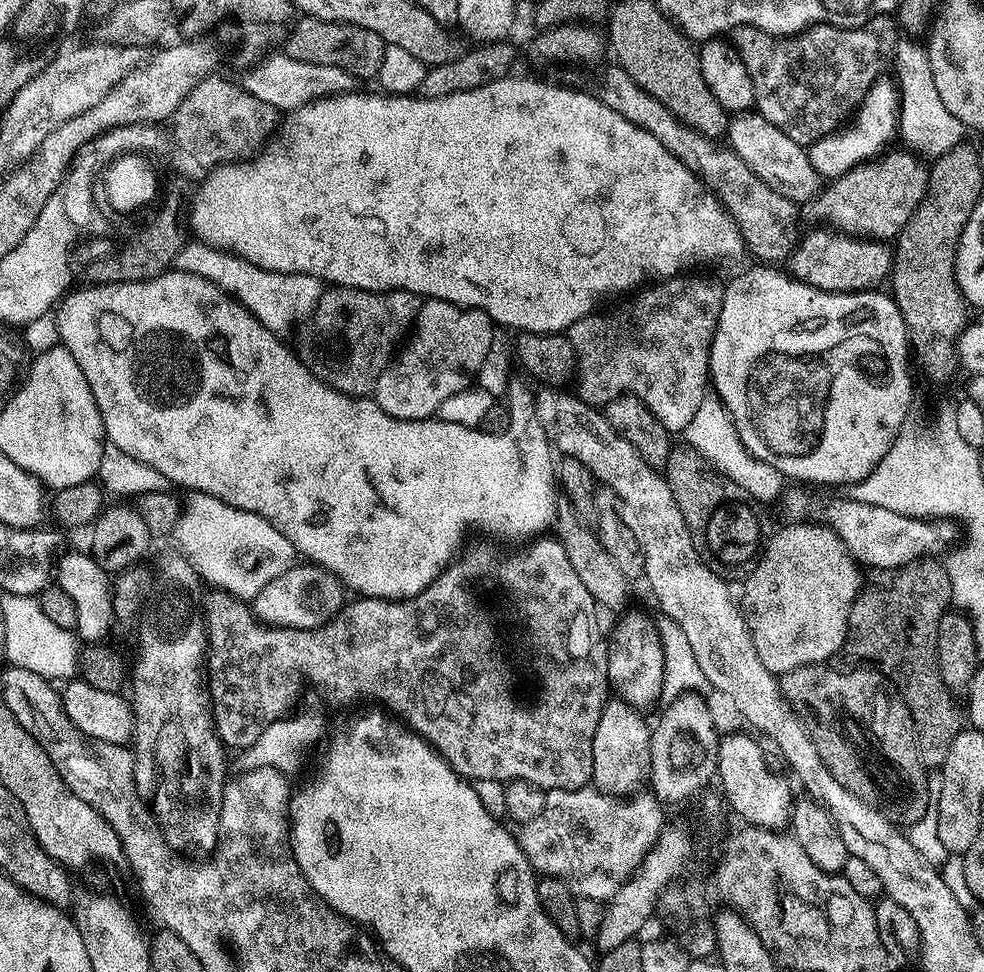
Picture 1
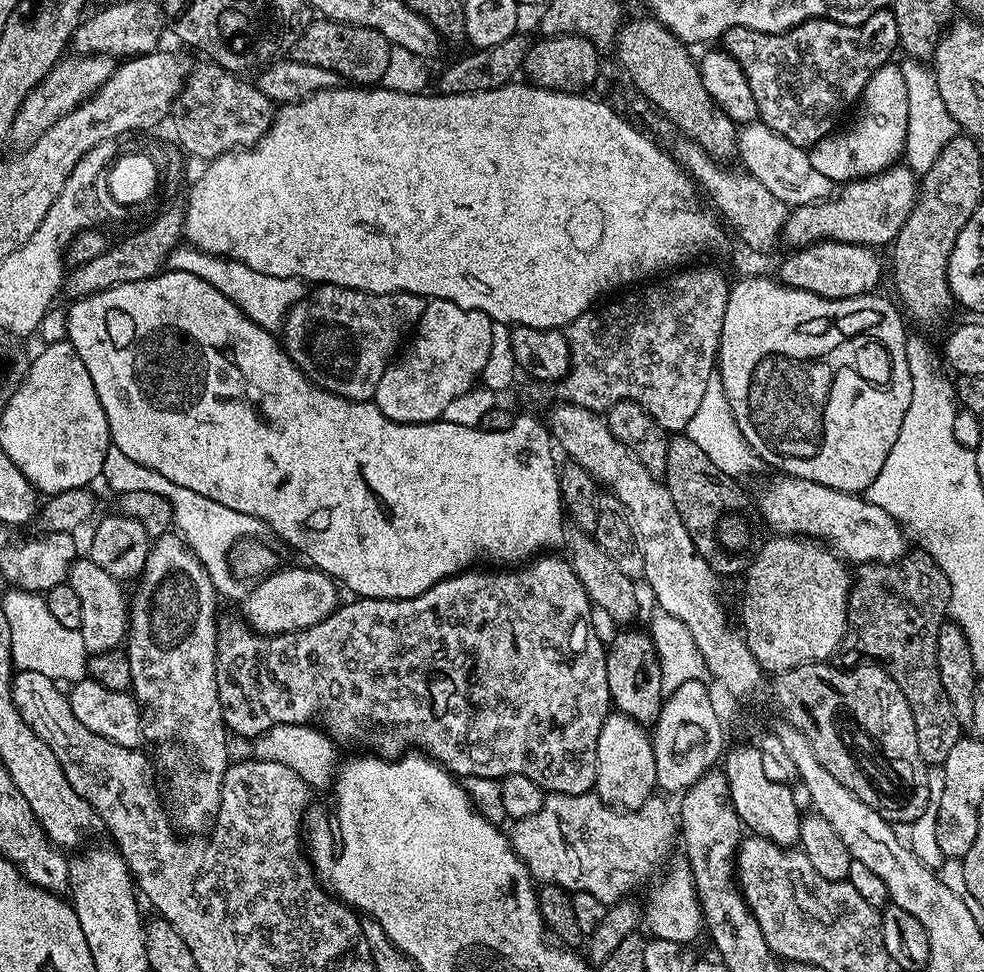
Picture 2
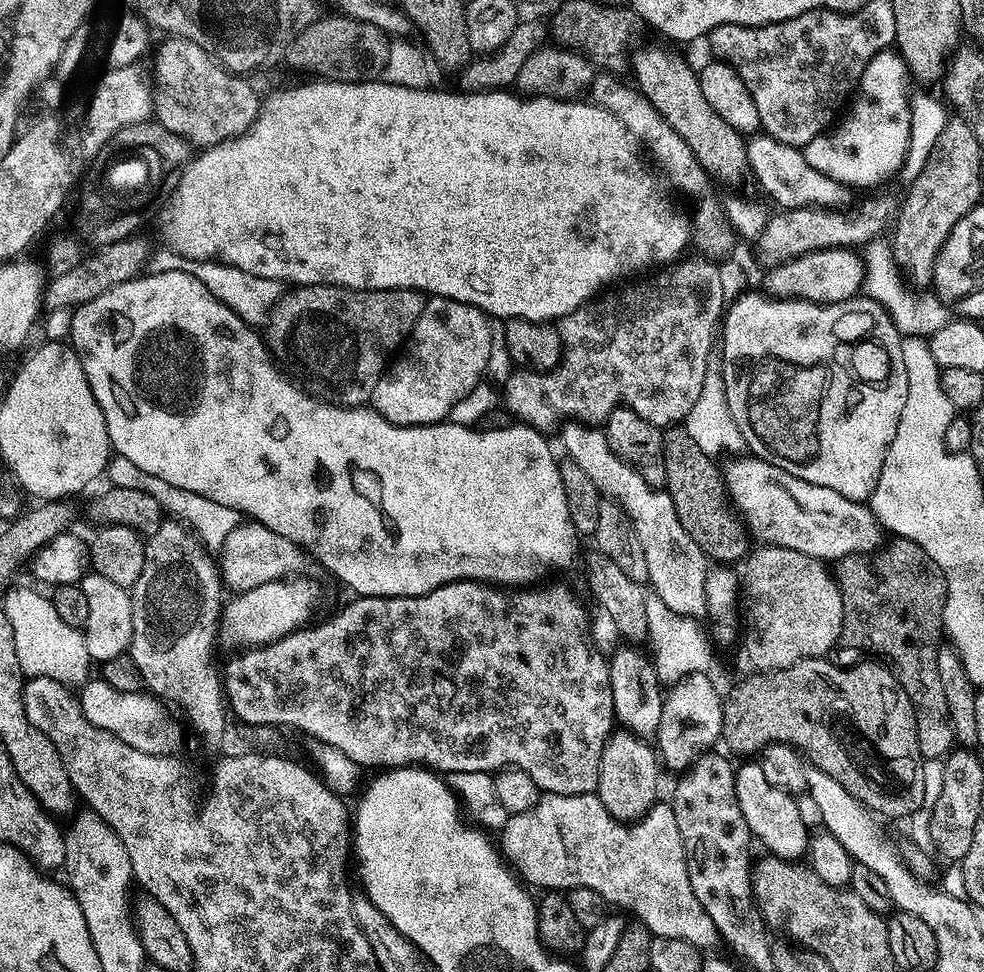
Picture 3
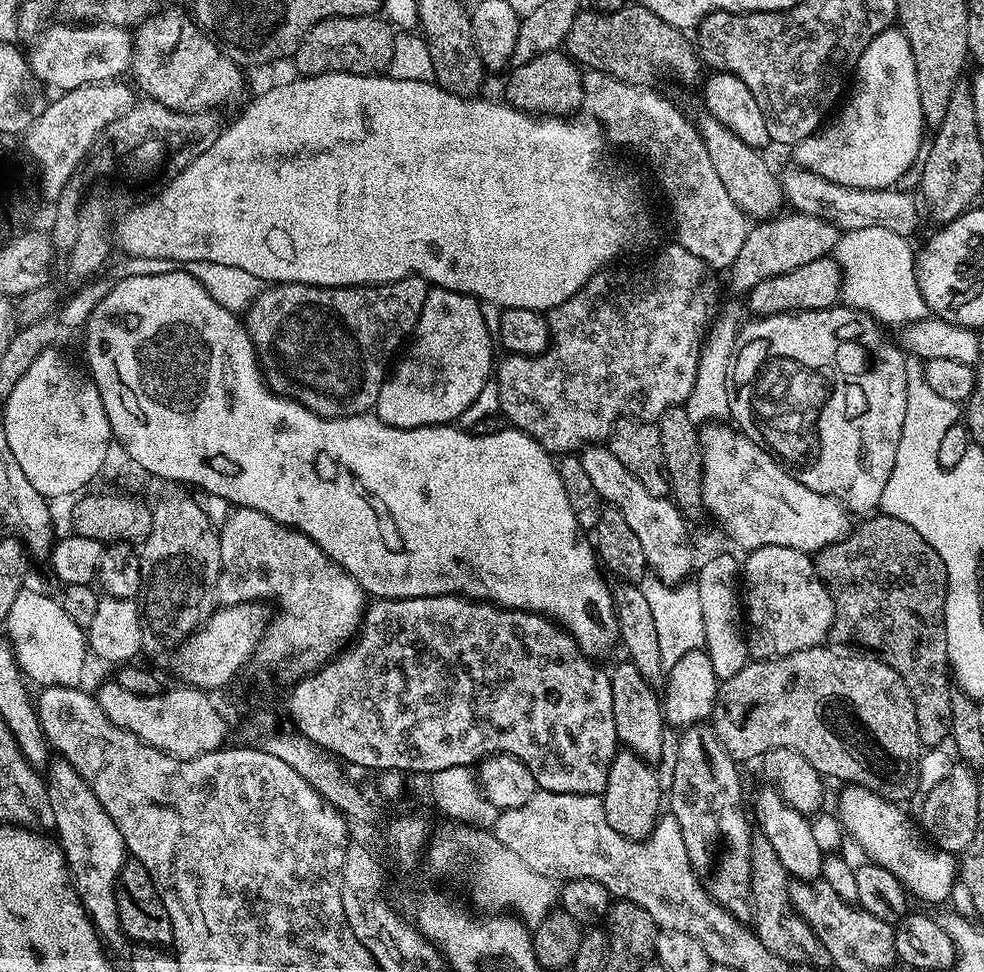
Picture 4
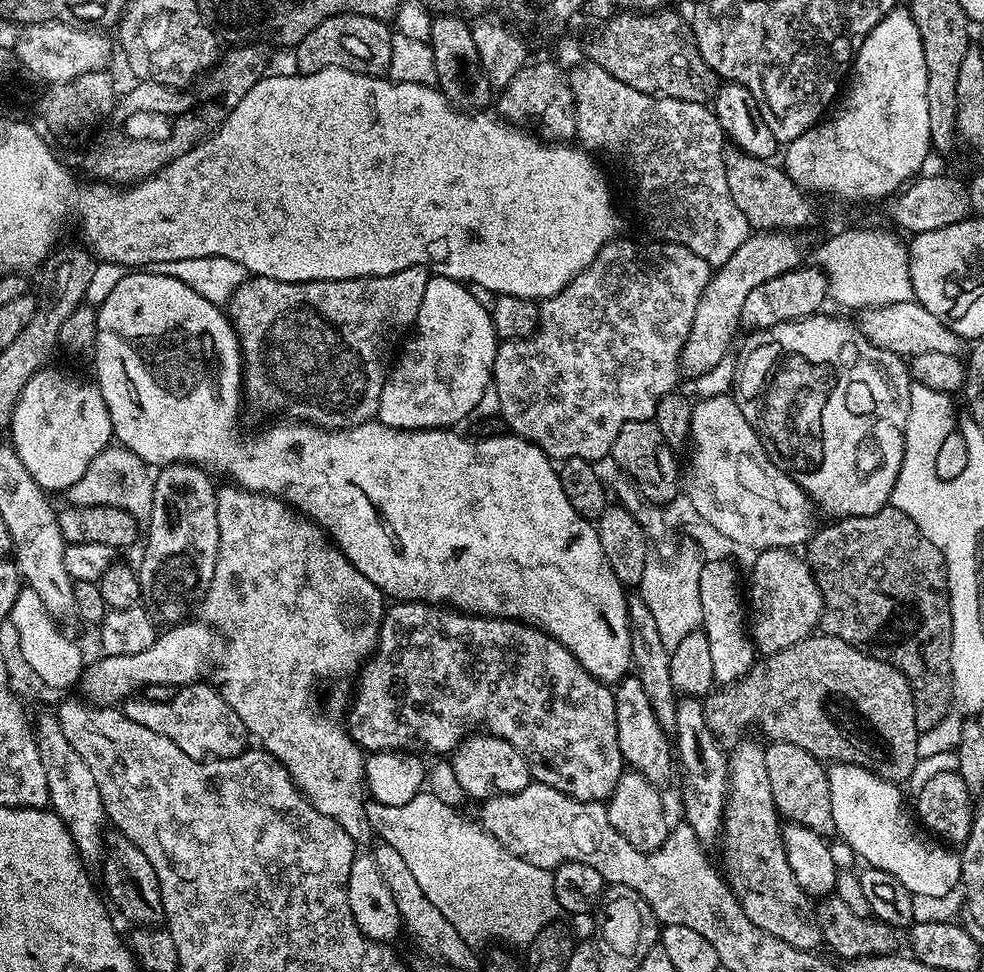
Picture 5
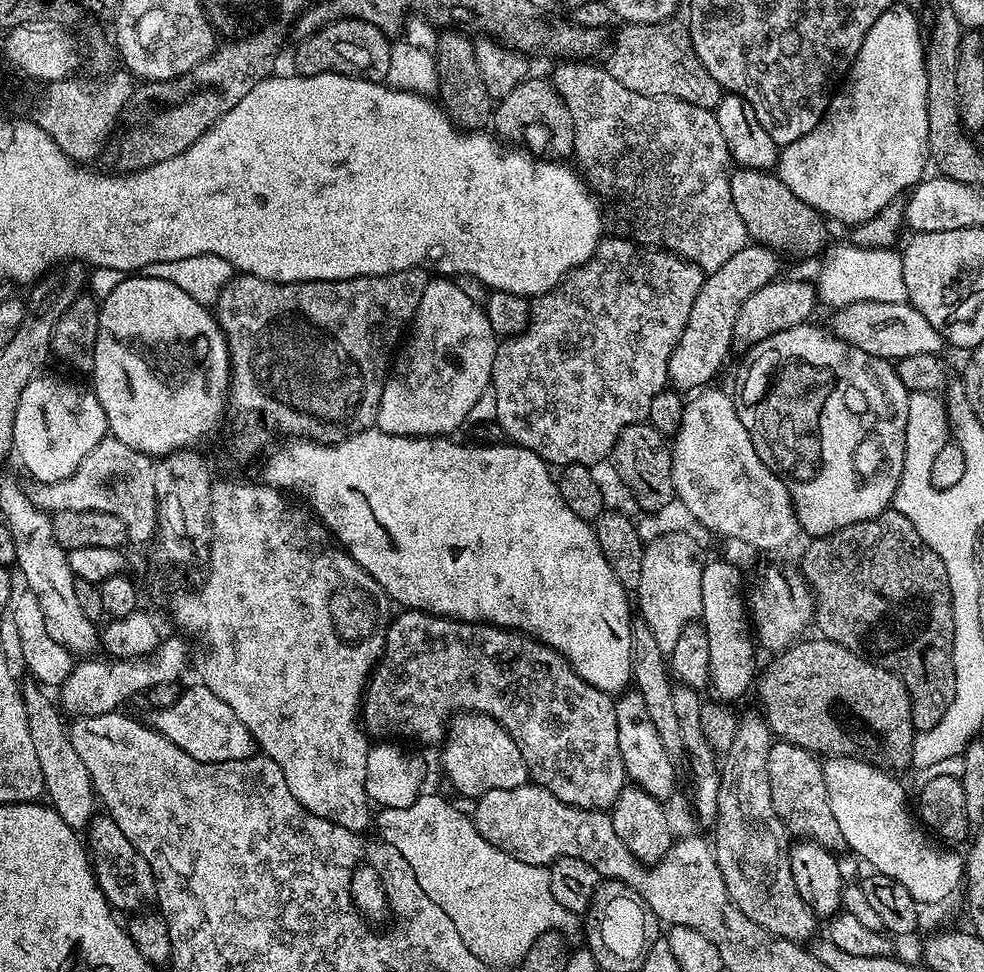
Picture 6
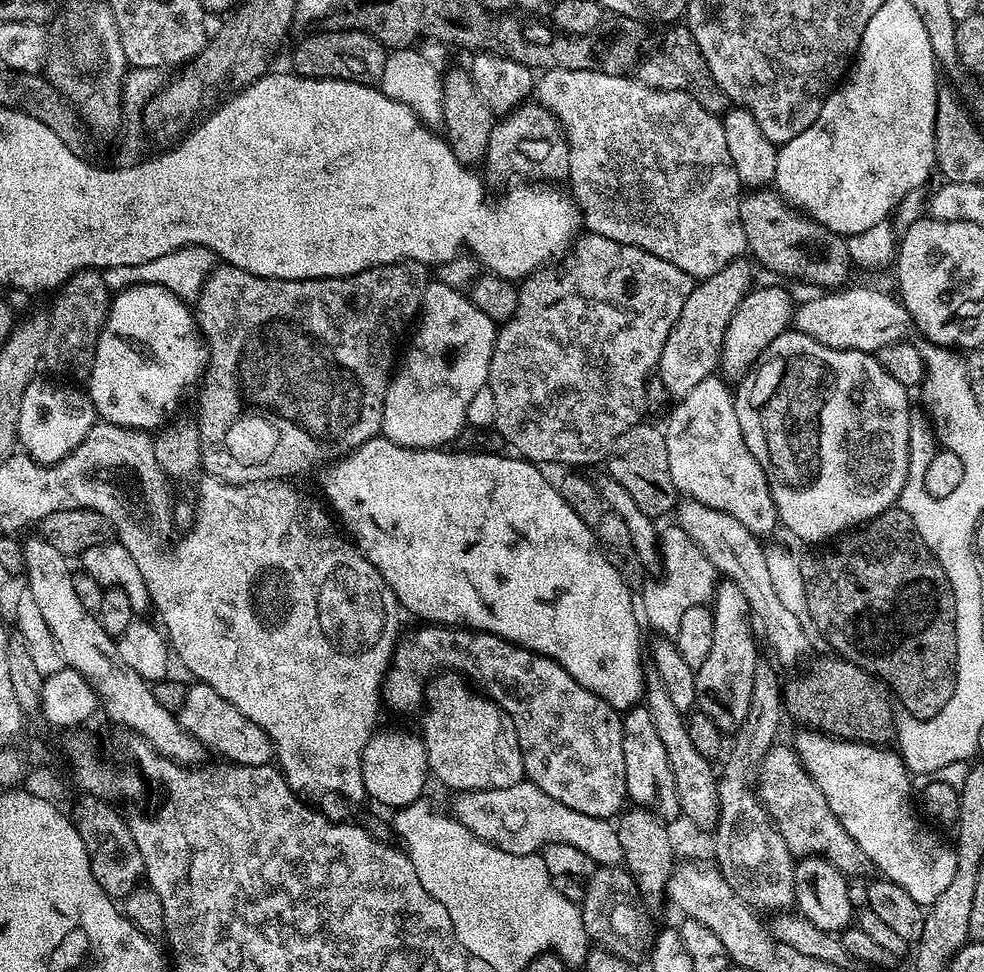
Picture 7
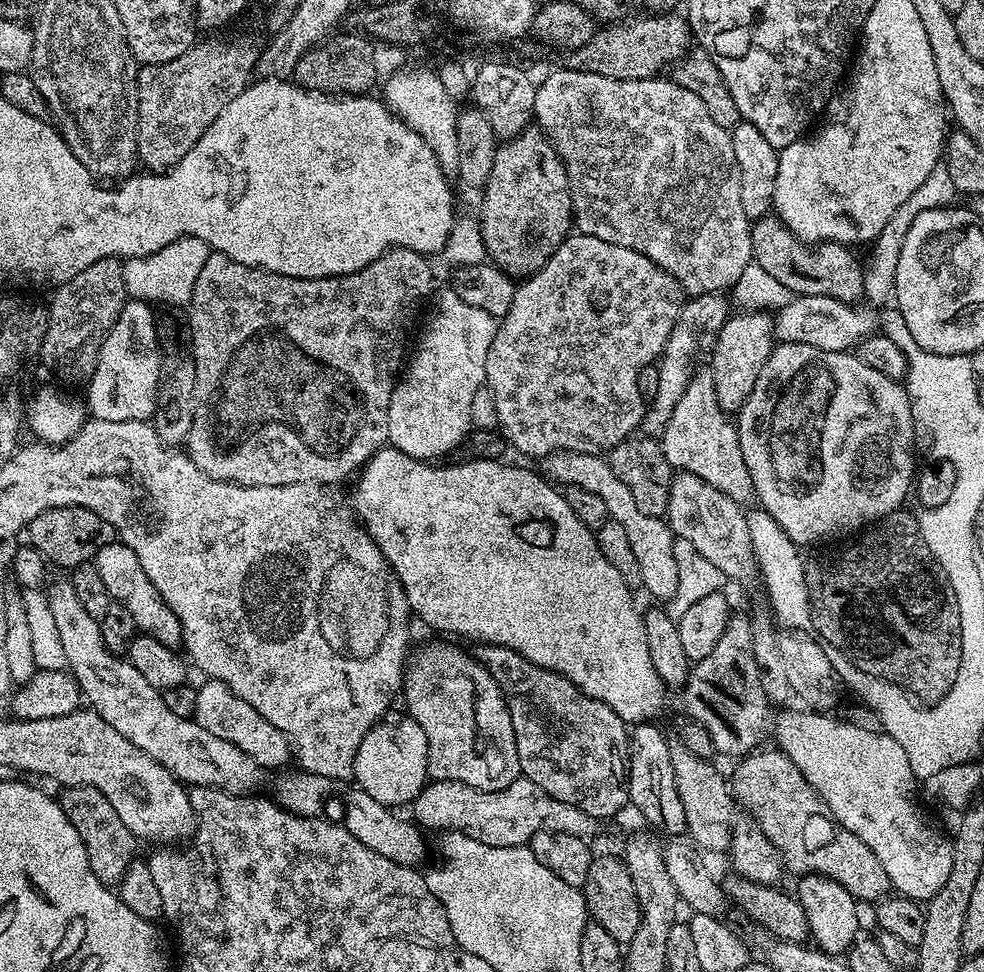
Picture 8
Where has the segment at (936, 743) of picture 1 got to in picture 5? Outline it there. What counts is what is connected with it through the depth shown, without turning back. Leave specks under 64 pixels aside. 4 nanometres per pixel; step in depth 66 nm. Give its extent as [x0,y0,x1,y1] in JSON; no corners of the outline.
[806,506,952,733]

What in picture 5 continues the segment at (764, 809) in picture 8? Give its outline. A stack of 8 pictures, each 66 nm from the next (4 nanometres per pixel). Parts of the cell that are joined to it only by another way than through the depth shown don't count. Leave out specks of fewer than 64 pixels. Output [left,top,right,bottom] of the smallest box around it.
[765,740,833,834]

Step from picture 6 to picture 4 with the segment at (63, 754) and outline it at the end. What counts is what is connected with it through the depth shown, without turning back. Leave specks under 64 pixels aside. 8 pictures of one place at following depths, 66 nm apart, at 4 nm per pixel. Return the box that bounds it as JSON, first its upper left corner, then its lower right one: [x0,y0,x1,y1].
[46,759,126,949]

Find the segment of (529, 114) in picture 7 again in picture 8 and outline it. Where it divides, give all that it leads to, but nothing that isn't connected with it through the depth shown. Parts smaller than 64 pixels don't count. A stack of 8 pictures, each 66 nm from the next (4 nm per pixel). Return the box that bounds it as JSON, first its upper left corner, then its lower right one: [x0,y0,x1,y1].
[480,126,573,278]

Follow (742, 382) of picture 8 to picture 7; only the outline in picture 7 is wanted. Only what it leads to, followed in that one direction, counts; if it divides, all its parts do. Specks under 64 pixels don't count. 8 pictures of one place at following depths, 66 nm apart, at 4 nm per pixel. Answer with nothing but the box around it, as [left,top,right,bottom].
[719,287,794,382]

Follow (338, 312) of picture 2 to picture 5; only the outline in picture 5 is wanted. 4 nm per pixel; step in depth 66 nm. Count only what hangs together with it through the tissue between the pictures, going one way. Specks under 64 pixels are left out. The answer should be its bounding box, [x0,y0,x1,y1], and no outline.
[226,264,430,430]

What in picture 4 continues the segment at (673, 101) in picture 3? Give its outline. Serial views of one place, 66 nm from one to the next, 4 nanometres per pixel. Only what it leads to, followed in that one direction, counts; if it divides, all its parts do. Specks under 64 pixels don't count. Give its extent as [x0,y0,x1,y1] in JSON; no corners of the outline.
[696,114,786,220]

